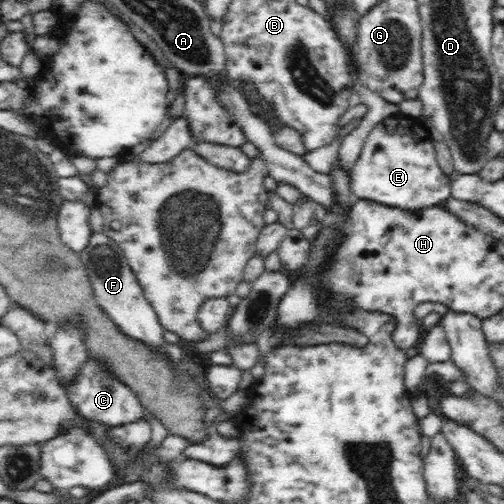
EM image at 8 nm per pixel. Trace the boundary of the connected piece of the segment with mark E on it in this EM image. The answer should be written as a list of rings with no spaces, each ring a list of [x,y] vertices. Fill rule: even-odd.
[[[398,113],[382,120],[372,128],[358,159],[349,171],[350,189],[352,189],[354,200],[374,201],[402,210],[417,210],[440,206],[444,200],[450,199],[452,180],[438,164],[433,144],[434,140],[430,136],[426,123],[421,118],[406,118]]]

